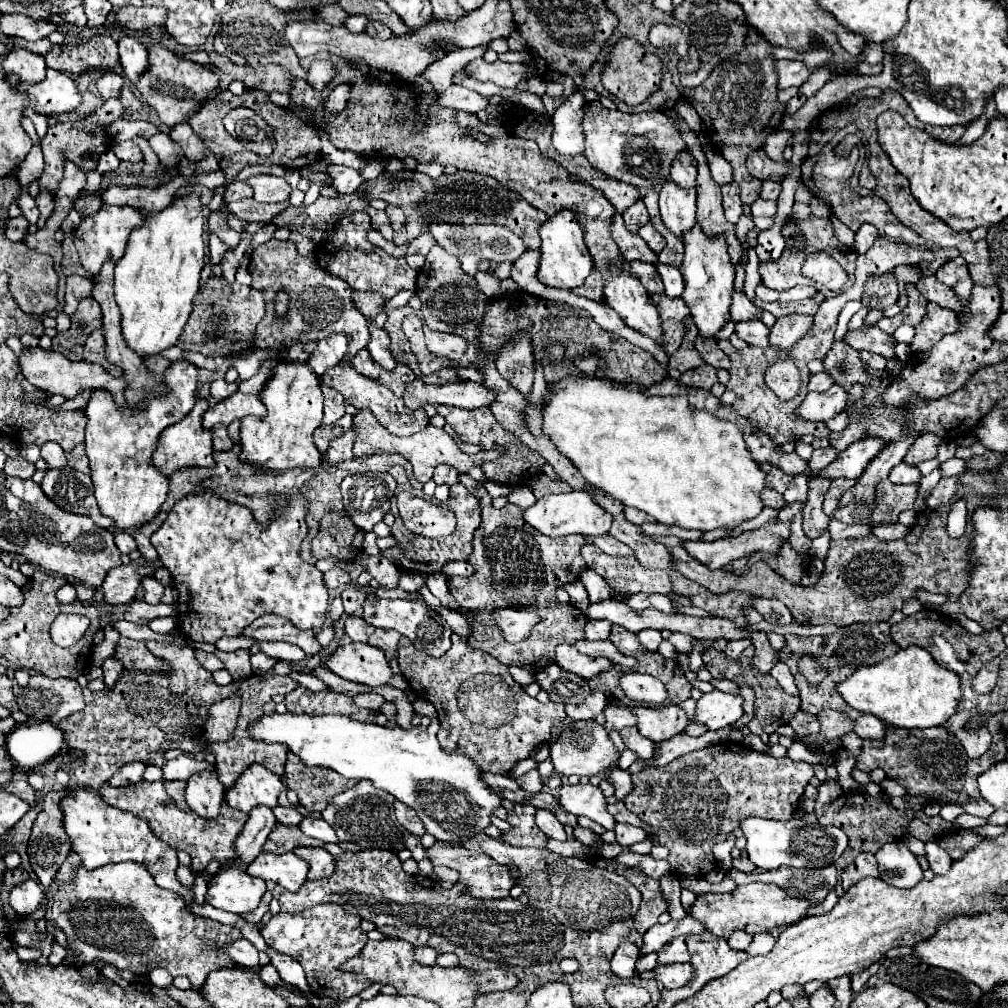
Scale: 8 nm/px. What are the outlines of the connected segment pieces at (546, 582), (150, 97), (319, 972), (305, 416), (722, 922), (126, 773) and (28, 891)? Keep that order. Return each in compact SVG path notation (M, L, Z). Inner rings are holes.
M460 475L460 483L470 489L472 495L478 497L482 507L482 523L474 533L474 551L468 557L468 563L476 569L476 573L468 579L450 579L448 587L454 595L460 609L490 613L500 607L518 607L530 609L538 607L536 613L540 615L540 623L536 623L534 631L528 639L520 643L500 641L500 645L490 645L488 653L494 655L504 665L518 665L518 667L534 667L544 669L546 665L554 663L554 647L558 643L574 643L582 639L582 627L586 625L586 615L576 609L574 605L562 605L556 599L556 589L568 581L580 577L582 569L586 567L584 559L580 557L580 547L586 543L582 535L568 535L562 539L550 539L534 527L530 527L522 519L522 509L508 503L504 509L492 507L492 497L482 487L480 481L474 481L468 475Z
M152 45L148 47L148 69L134 83L134 87L138 89L140 99L156 109L160 121L168 127L174 127L176 123L186 121L218 87L218 75L196 61L180 57L164 45Z
M322 903L298 915L292 915L292 913L274 915L264 927L260 927L260 935L276 951L286 953L292 959L300 961L314 995L344 1001L370 985L370 981L362 975L340 971L340 965L344 965L350 957L358 955L358 951L362 951L364 943L368 941L366 933L362 933L360 929L360 921L362 919L358 915L348 913L342 905Z
M278 361L272 377L260 391L260 399L266 405L264 417L248 415L242 419L240 459L268 469L292 469L292 467L318 467L320 451L312 441L314 429L322 423L322 391L320 377L308 363Z
M748 883L748 885L738 885L732 893L702 893L686 911L690 917L694 915L694 919L706 927L706 931L726 939L736 929L754 935L754 933L770 931L780 925L794 923L806 915L808 907L810 903L806 903L804 899L794 899L784 895L784 891L774 883L770 885Z
M140 761L128 763L128 765L124 765L116 775L110 777L110 783L112 783L114 787L120 787L120 785L134 785L136 781L142 781L144 769L146 769L146 765L140 763Z
M28 879L28 881L16 885L16 887L10 891L10 905L12 905L20 915L26 917L26 915L32 915L32 913L36 913L36 911L40 909L44 897L46 897L44 889L42 889L36 881Z

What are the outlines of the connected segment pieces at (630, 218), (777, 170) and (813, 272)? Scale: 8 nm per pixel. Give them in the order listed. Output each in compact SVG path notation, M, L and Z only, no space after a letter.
M638 199L638 203L634 203L634 205L630 205L630 207L622 213L622 217L624 217L626 227L630 227L632 231L638 231L644 223L650 221L648 209L646 209L646 205L644 205L642 199Z
M756 149L748 155L746 159L746 167L748 167L748 173L754 175L756 179L760 181L782 181L782 177L786 175L786 167L780 165L780 163L774 163L764 151Z
M816 251L806 257L802 275L818 285L824 285L830 291L840 291L848 281L848 273L840 267L840 263L824 251Z

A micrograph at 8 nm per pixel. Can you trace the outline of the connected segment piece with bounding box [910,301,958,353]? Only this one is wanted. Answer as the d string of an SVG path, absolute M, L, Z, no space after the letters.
M930 301L926 305L924 319L914 329L916 335L914 341L910 343L910 349L914 353L922 353L922 351L930 351L942 339L942 335L948 335L950 331L958 331L958 319L954 311Z

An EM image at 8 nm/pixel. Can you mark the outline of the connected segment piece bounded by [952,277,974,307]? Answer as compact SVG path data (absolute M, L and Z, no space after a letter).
M966 277L966 279L962 279L962 281L958 281L952 289L954 289L954 293L960 297L960 303L966 307L968 303L970 303L970 291L972 291L972 287L974 287L974 283L972 283L972 279L970 277Z

